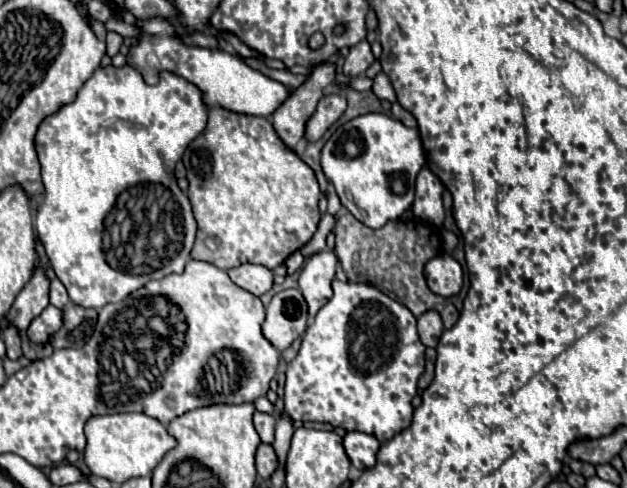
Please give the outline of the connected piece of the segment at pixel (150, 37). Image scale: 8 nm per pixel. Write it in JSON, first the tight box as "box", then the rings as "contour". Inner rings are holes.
{"box":[127,18,291,116],"contour":[[[151,18],[143,22],[137,20],[135,24],[141,28],[143,34],[139,36],[139,44],[131,48],[127,62],[131,66],[137,66],[137,70],[141,70],[145,82],[149,84],[157,82],[157,74],[161,70],[167,70],[195,84],[203,92],[207,106],[223,106],[227,110],[233,110],[239,114],[253,114],[253,116],[271,116],[275,108],[281,106],[281,102],[285,102],[285,98],[291,92],[281,82],[275,82],[265,74],[249,68],[239,56],[233,56],[225,50],[209,50],[209,48],[205,50],[205,48],[185,46],[175,36],[173,26],[163,18]],[[149,56],[155,56],[157,62],[151,64]]]}

